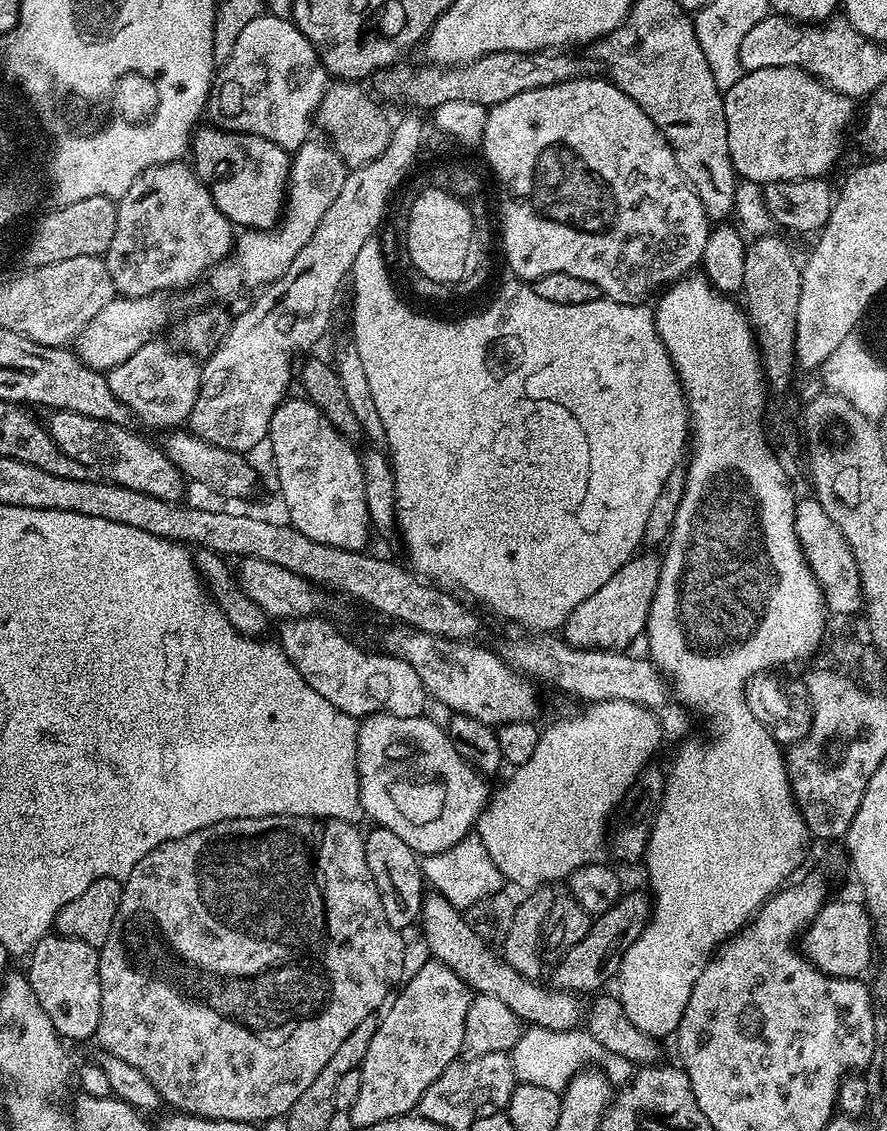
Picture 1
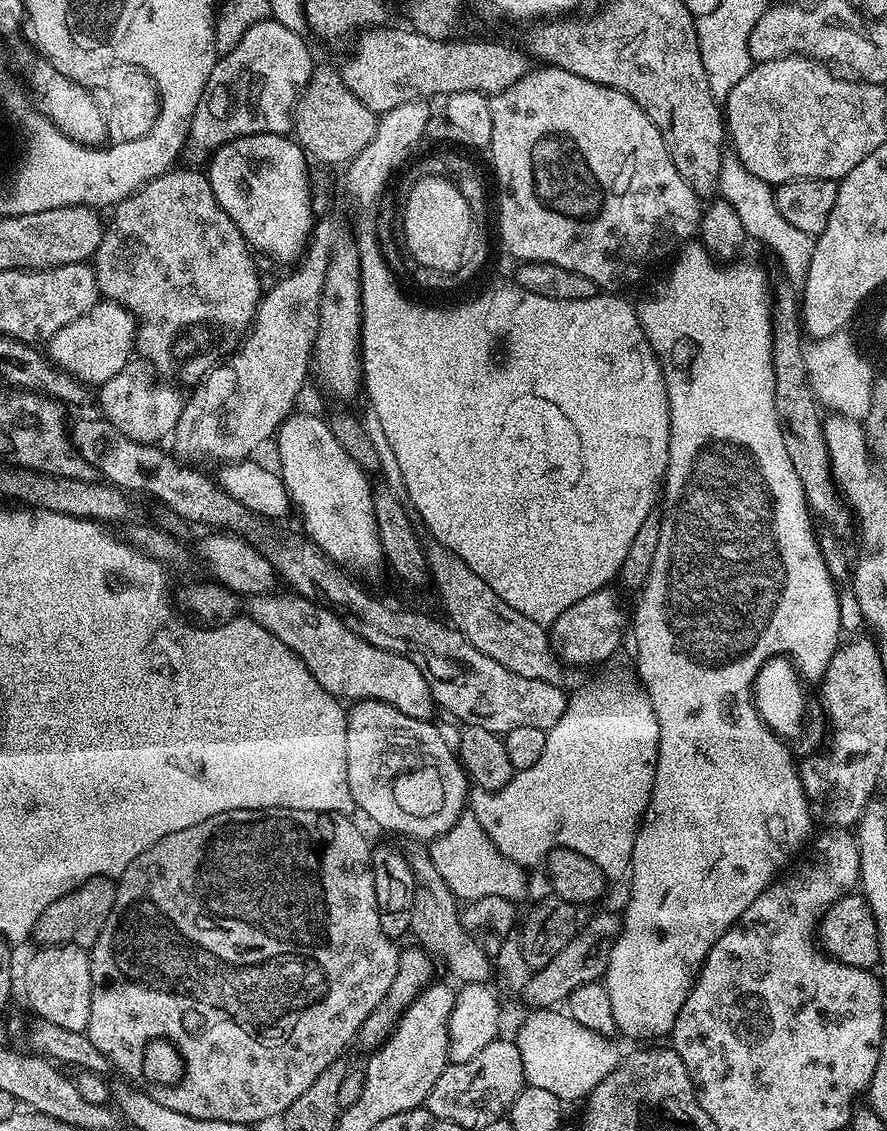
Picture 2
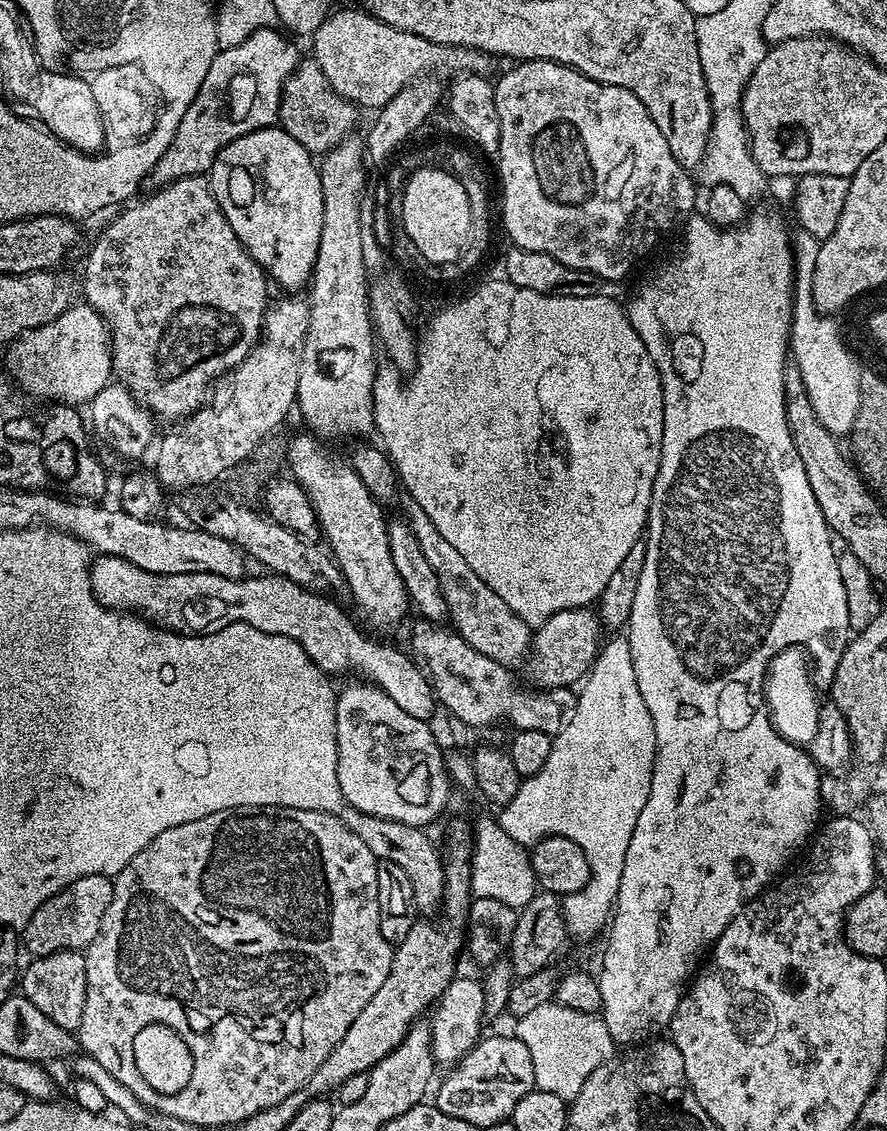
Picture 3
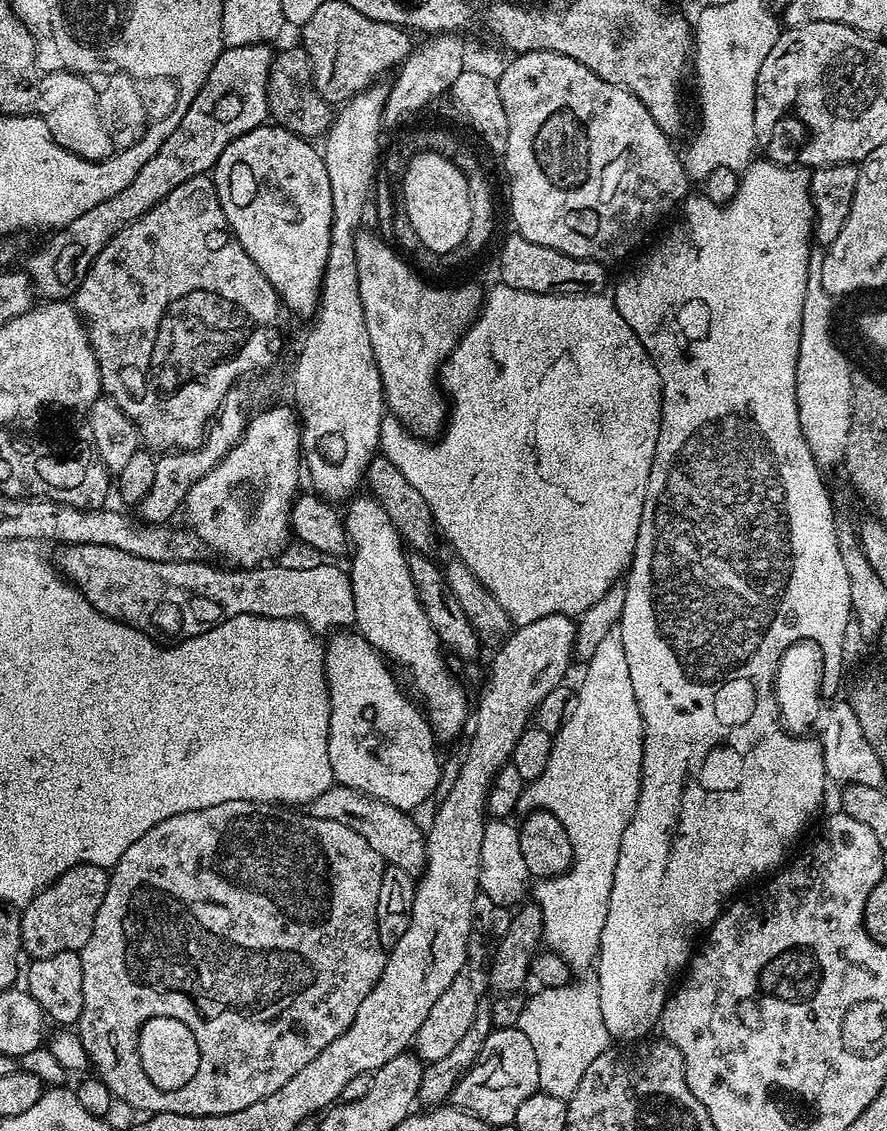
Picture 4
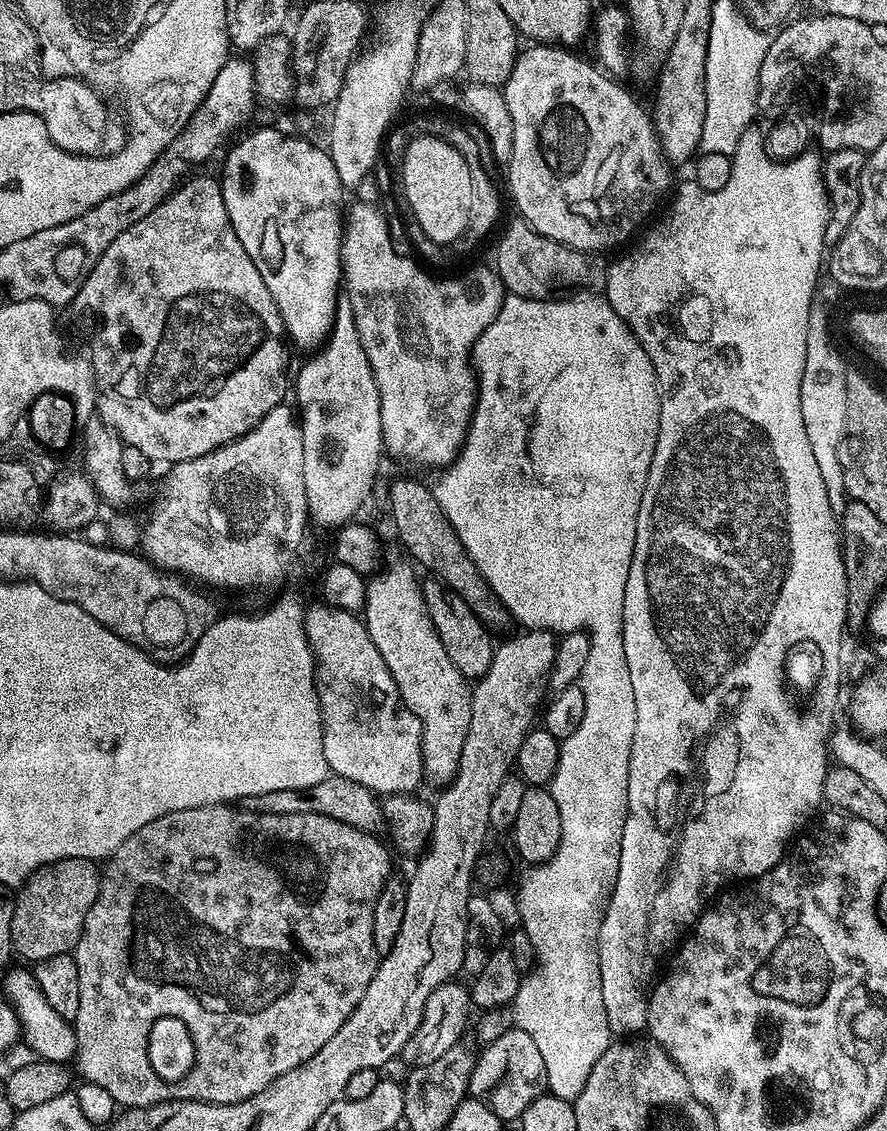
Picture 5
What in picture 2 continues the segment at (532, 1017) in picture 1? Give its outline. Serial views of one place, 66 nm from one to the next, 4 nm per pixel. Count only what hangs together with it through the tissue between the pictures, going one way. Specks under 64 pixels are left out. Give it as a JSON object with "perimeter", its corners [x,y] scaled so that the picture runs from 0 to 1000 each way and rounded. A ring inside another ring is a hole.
{"perimeter":[[[464,748],[467,750],[459,751],[460,765],[467,773],[467,780],[469,781],[469,793],[467,794],[467,808],[464,809],[464,819],[462,821],[463,827],[469,827],[472,836],[487,843],[494,849],[505,855],[505,859],[510,863],[515,863],[519,866],[520,871],[525,870],[550,870],[554,867],[554,863],[557,863],[557,849],[556,846],[548,841],[543,840],[543,836],[539,836],[539,833],[534,833],[534,829],[525,822],[521,813],[521,799],[514,791],[510,790],[507,783],[503,782],[497,773],[494,773],[494,768],[486,761],[486,757],[483,754],[481,749]]]}

